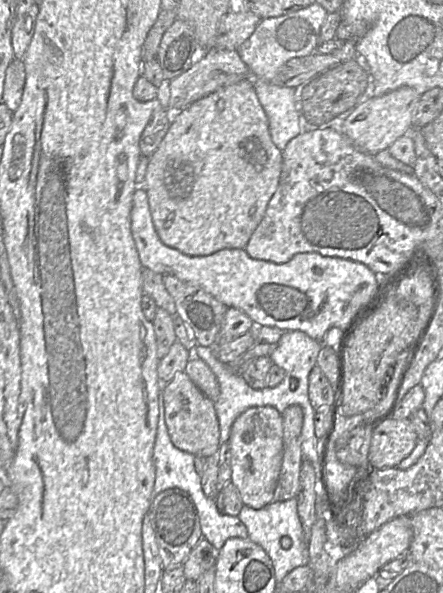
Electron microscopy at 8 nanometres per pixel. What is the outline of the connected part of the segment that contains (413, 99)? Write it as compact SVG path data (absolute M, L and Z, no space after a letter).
M404 86L382 96L372 97L357 106L343 121L341 131L357 148L375 156L387 150L402 135L411 133L413 113L421 95L415 89Z

